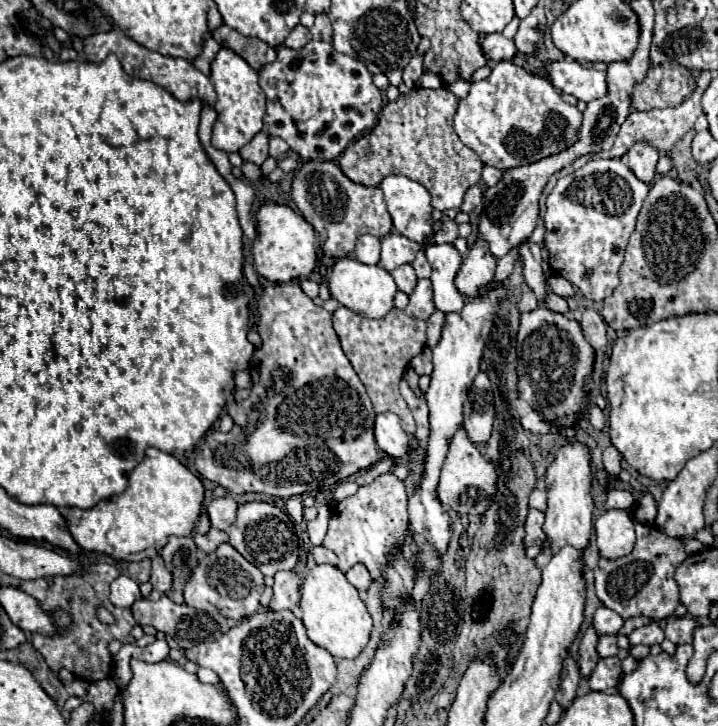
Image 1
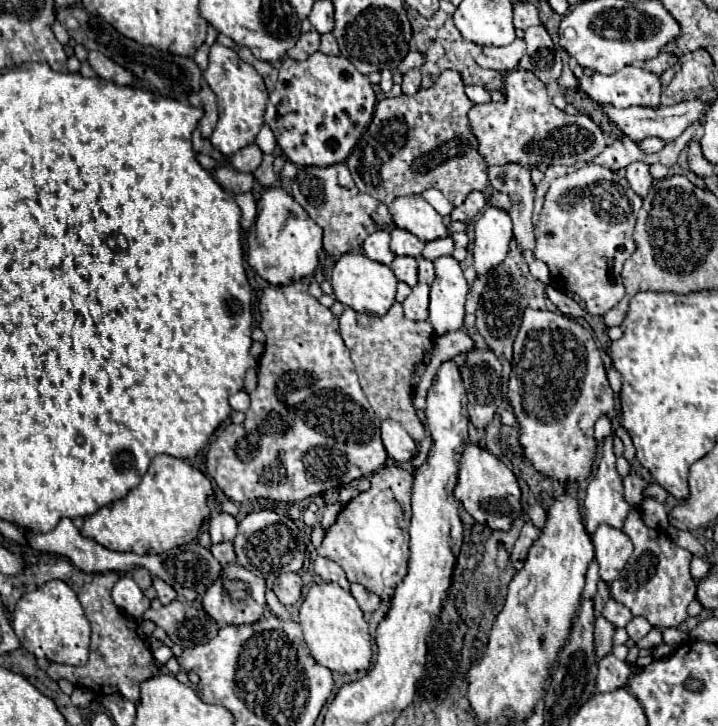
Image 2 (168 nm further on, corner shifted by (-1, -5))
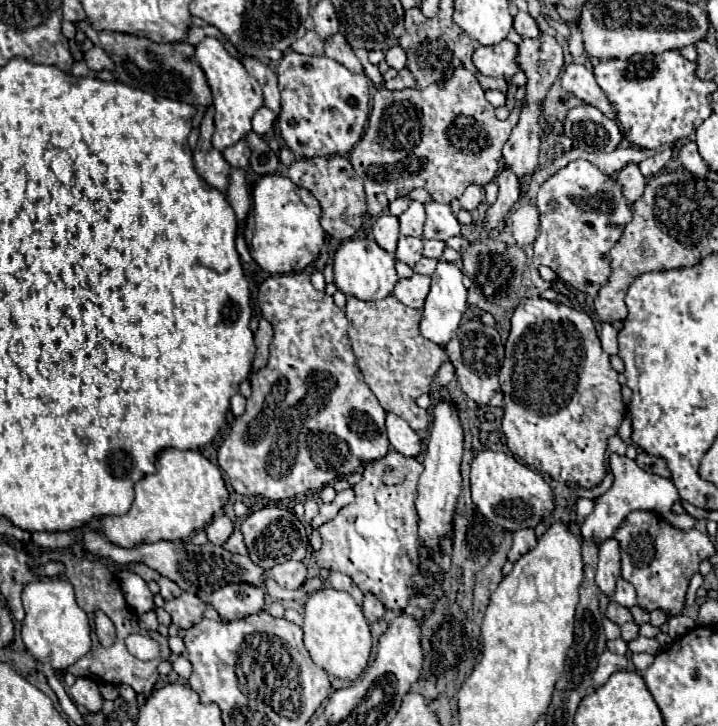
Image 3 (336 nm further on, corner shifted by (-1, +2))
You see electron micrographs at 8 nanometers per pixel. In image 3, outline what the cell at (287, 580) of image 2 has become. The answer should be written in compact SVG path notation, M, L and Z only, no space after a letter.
M289 560L289 562L283 562L283 564L277 564L273 570L271 570L271 576L273 580L287 588L287 590L295 590L299 588L303 582L305 582L305 576L307 576L307 568L303 562L295 562L295 560Z

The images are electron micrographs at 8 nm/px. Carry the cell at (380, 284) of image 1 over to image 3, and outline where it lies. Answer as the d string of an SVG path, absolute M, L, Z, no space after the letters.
M353 238L341 242L341 248L337 250L333 258L333 270L335 270L335 286L345 292L347 296L355 296L359 300L383 300L389 296L399 282L395 272L395 258L393 254L385 252L377 246L373 238Z

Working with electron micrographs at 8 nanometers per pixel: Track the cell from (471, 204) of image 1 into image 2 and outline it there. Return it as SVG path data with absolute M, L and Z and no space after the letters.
M471 191L469 195L467 195L467 199L463 201L463 205L461 207L455 207L453 211L451 211L451 219L453 221L471 221L483 207L485 207L487 203L485 203L485 197L483 197L483 193L481 191Z

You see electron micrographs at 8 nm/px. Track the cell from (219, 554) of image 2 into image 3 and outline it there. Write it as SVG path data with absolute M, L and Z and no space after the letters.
M235 530L235 532L231 534L231 538L223 544L223 548L229 550L229 552L233 552L233 554L247 554L247 548L245 548L245 544L243 544L243 534L241 534L239 530Z

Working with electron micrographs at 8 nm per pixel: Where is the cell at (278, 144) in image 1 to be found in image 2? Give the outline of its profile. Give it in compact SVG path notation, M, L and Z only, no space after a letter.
M267 123L261 127L261 131L259 131L259 135L257 135L255 143L259 145L259 149L261 149L263 153L273 153L273 149L277 147L275 135L273 135L273 131L271 131L271 127L269 127Z

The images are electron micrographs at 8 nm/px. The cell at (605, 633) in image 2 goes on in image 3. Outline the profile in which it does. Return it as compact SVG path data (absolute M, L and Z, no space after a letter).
M609 602L607 612L605 612L605 618L609 618L611 622L615 622L617 626L621 626L621 624L625 624L625 622L631 620L631 612L627 608L615 604L615 602Z

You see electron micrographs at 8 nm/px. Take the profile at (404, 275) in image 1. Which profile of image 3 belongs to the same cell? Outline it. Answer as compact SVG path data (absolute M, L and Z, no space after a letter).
M399 238L395 258L413 268L423 256L421 250L423 250L423 240L419 240L419 238Z

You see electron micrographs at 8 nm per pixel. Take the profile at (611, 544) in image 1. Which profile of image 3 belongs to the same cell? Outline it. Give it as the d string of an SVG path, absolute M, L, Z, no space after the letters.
M607 538L599 546L599 568L597 568L597 586L611 596L615 590L615 582L621 576L621 552L615 538Z

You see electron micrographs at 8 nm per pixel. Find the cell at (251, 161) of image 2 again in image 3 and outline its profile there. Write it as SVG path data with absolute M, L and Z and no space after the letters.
M239 140L237 144L225 148L223 156L233 168L247 168L249 166L249 156L251 156L247 140Z

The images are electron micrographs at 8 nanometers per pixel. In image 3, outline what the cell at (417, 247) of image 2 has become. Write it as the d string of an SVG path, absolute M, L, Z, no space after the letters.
M411 202L411 206L399 216L399 230L401 236L417 236L423 238L423 222L425 222L425 210L421 202Z

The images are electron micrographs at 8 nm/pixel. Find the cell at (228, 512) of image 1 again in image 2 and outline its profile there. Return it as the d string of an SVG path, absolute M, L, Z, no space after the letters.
M213 513L209 521L209 535L211 543L223 543L223 541L233 541L237 535L237 521L229 513Z

